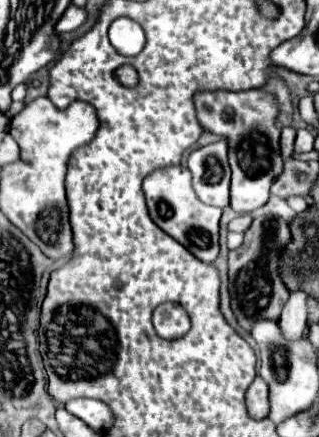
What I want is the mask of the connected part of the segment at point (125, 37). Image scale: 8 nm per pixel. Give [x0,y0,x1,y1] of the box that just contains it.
[109,16,145,56]

